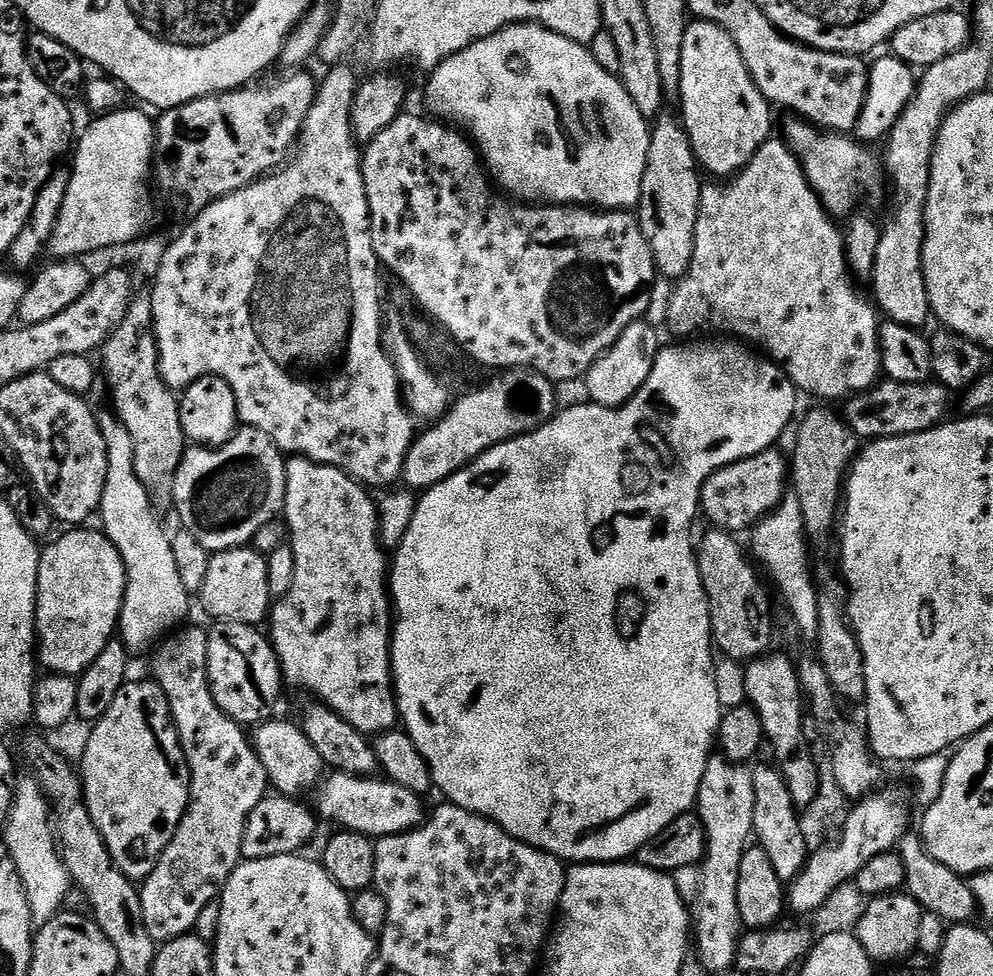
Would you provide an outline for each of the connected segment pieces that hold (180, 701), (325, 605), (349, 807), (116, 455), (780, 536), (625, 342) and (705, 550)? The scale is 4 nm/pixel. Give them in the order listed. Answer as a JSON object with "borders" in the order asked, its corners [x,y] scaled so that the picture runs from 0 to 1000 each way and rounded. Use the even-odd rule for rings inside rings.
{"borders":[[[[182,642],[176,650],[170,651],[152,673],[152,696],[163,703],[171,719],[173,739],[177,741],[181,763],[193,790],[187,834],[171,867],[167,867],[159,887],[149,897],[148,902],[144,903],[141,910],[147,953],[151,953],[151,961],[159,965],[190,958],[196,952],[199,936],[203,936],[203,932],[207,932],[207,928],[211,928],[225,914],[232,895],[246,877],[248,842],[256,826],[260,826],[260,822],[264,822],[272,811],[270,794],[260,773],[254,766],[251,751],[239,738],[232,737],[220,723],[220,719],[216,719],[216,711],[209,702],[209,648],[206,644],[187,642]]],[[[296,467],[289,472],[290,493],[286,507],[285,532],[292,546],[292,560],[296,568],[296,600],[292,600],[292,609],[281,612],[272,624],[272,655],[278,665],[278,673],[282,675],[282,688],[285,696],[310,709],[315,709],[319,718],[335,725],[352,744],[368,752],[384,752],[394,750],[400,745],[399,707],[395,700],[395,650],[397,647],[397,624],[393,610],[393,574],[387,571],[388,558],[383,556],[383,530],[380,517],[375,516],[372,501],[362,492],[355,492],[344,482],[334,480],[331,475],[317,475],[306,467]]],[[[335,790],[333,794],[321,804],[317,813],[317,816],[319,815],[317,827],[320,829],[323,841],[335,840],[343,849],[382,859],[405,855],[415,848],[421,848],[429,839],[429,828],[427,832],[426,824],[428,821],[425,816],[415,813],[407,805],[395,802],[390,797],[353,795],[339,790]]],[[[109,421],[100,425],[101,444],[108,455],[108,488],[107,498],[104,499],[103,514],[100,526],[103,531],[103,543],[115,555],[116,561],[124,570],[124,578],[129,586],[128,607],[125,610],[124,625],[121,627],[119,650],[132,673],[143,670],[150,671],[158,660],[177,642],[180,642],[189,629],[191,609],[183,599],[179,580],[176,579],[172,550],[167,547],[159,533],[160,526],[150,509],[149,503],[140,493],[138,483],[135,482],[135,453],[131,443],[116,423]]],[[[799,503],[791,505],[789,514],[773,530],[769,530],[756,546],[756,565],[770,578],[787,613],[796,625],[800,637],[814,660],[821,659],[824,650],[824,617],[818,585],[814,574],[814,553],[810,543],[807,515]]],[[[652,327],[639,328],[630,338],[626,338],[626,346],[618,350],[614,359],[606,362],[594,375],[591,385],[587,386],[586,393],[592,397],[591,409],[595,413],[607,418],[624,418],[647,395],[651,395],[651,387],[655,387],[655,379],[659,379],[661,364],[664,363],[667,349],[660,335]]],[[[713,543],[708,546],[703,557],[701,575],[705,581],[707,600],[711,605],[711,613],[715,621],[715,637],[717,638],[717,654],[722,665],[725,664],[737,676],[752,678],[770,671],[778,663],[777,660],[777,615],[761,587],[762,579],[758,571],[744,557],[738,546],[728,543]]]]}

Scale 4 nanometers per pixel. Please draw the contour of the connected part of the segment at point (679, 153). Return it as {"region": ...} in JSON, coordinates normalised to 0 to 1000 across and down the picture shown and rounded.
{"region":[[[666,118],[655,131],[655,158],[651,162],[651,178],[647,178],[642,224],[655,252],[655,260],[659,260],[662,280],[670,287],[684,289],[695,277],[699,264],[699,236],[705,222],[707,176],[688,126],[680,118],[673,118]]]}

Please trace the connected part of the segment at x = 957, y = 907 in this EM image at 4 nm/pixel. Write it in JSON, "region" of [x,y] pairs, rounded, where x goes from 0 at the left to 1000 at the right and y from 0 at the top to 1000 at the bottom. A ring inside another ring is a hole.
{"region":[[[915,852],[906,861],[904,876],[909,884],[911,911],[915,918],[923,923],[931,934],[945,936],[956,948],[974,947],[984,938],[983,921],[979,916],[979,907],[967,894],[949,887],[931,872],[931,862],[925,856]]]}

